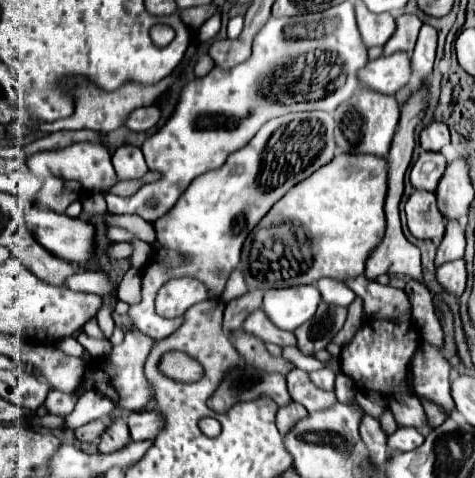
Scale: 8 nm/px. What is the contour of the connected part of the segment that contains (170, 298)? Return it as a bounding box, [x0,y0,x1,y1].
[156,278,208,318]

